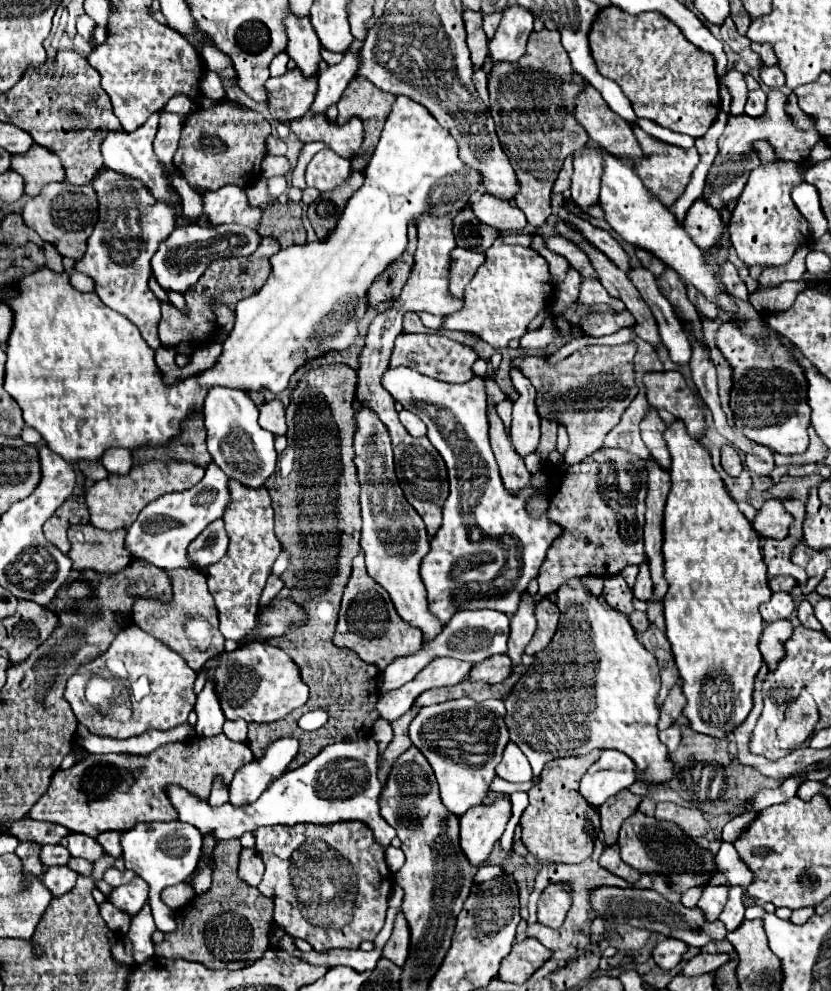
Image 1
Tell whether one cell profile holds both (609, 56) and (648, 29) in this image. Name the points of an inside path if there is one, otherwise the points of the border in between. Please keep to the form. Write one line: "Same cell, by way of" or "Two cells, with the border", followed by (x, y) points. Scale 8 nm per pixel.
Same cell, by way of (644, 46)

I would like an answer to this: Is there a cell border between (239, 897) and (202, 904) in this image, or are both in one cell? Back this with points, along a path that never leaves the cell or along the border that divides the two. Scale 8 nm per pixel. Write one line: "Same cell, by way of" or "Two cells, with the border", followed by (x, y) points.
Same cell, by way of (203, 902)

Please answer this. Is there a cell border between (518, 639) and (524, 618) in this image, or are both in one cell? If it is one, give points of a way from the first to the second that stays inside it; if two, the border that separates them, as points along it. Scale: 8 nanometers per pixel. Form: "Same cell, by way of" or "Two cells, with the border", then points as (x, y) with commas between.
Same cell, by way of (518, 628)

